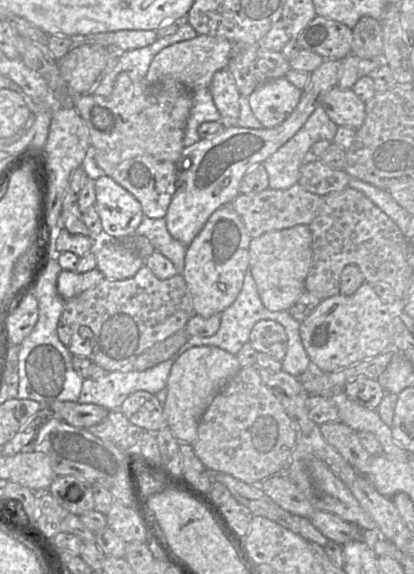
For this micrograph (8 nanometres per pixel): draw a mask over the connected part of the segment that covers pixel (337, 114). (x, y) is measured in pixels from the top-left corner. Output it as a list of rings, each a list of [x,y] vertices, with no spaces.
[[[335,86],[321,96],[319,105],[338,126],[358,129],[365,120],[365,102],[351,89]]]

